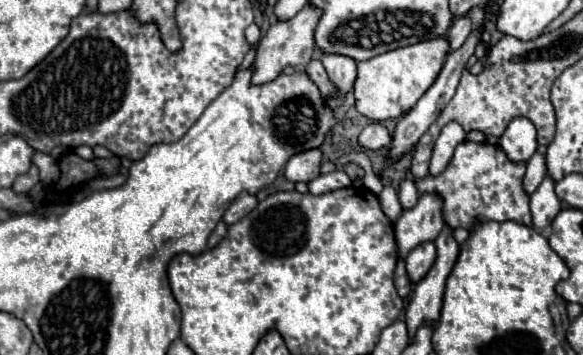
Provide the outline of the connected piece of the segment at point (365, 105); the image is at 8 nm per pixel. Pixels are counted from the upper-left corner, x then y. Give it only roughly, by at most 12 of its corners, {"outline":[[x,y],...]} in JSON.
{"outline":[[449,41],[357,65],[357,111],[403,117],[433,85]]}

